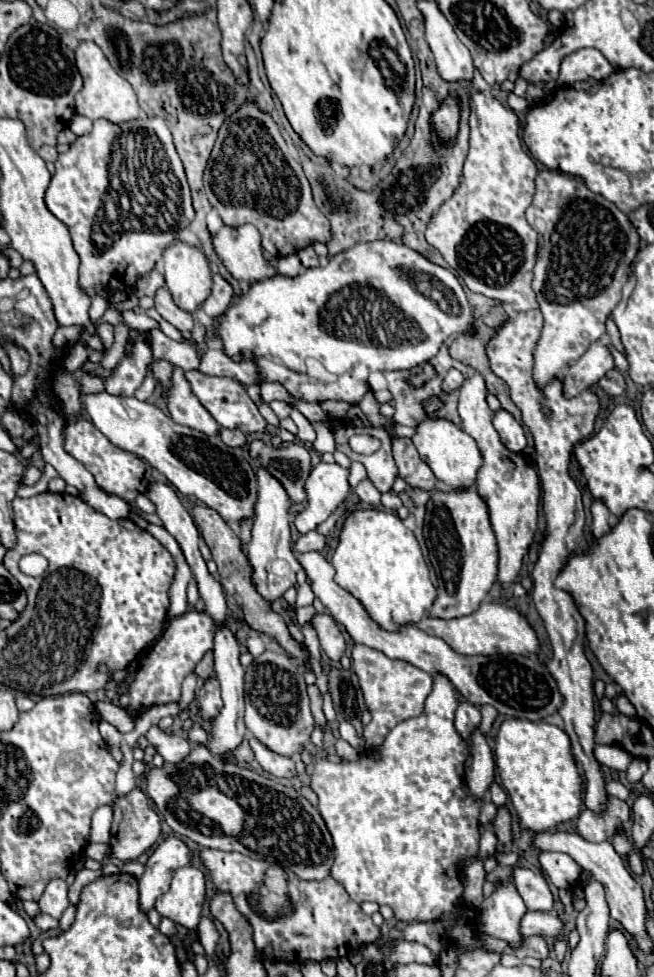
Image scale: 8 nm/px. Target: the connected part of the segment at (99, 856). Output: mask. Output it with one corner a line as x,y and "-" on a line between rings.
88,845
86,847
86,857
94,859
94,861
102,861
106,853
110,853
108,845

